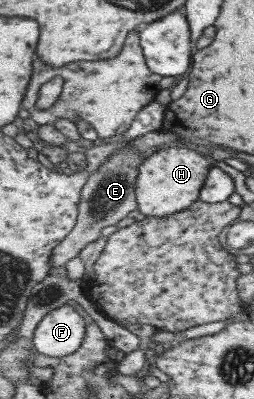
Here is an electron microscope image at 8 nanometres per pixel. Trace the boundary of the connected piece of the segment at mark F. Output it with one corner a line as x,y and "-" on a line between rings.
66,304
45,316
34,335
35,351
48,356
65,357
74,354
86,339
86,318
78,314
76,305

